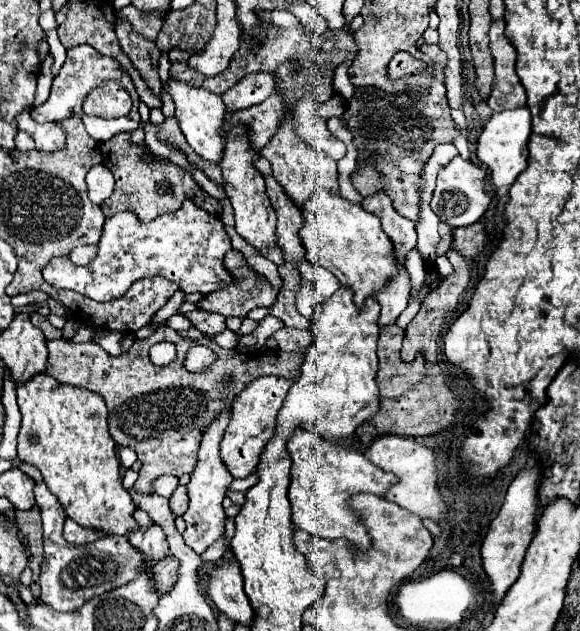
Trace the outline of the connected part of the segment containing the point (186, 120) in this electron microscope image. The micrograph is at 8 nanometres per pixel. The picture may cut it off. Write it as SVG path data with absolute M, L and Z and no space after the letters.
M169 80L163 88L173 98L175 118L179 122L179 128L181 128L183 136L187 138L187 144L199 156L203 156L205 160L219 162L221 156L223 156L223 150L225 150L225 142L219 136L219 130L221 130L221 124L223 124L223 118L225 118L225 106L221 102L221 96L217 96L217 94L205 90L205 88L189 86L189 84L181 82L181 80Z

